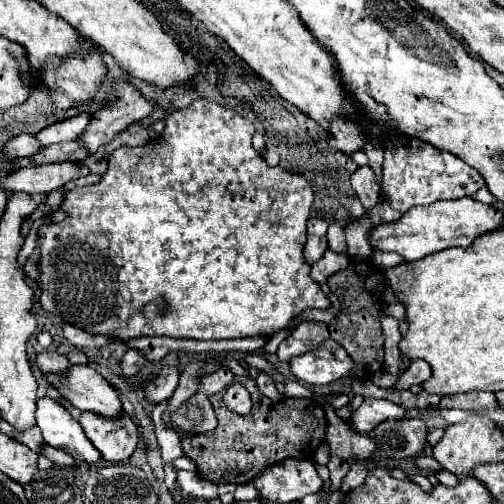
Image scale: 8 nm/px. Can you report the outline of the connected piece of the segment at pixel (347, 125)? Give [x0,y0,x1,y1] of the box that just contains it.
[329,120,365,154]

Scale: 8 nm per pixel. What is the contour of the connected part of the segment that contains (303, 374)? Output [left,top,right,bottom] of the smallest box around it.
[289,342,351,384]

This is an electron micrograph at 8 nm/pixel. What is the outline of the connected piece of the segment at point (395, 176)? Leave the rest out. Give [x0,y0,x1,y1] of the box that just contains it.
[383,140,483,212]

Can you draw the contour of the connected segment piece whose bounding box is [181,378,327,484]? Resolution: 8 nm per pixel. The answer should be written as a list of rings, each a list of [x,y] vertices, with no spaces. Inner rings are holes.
[[[245,378],[245,388],[249,390],[253,400],[253,408],[247,416],[227,410],[227,406],[221,400],[223,392],[217,392],[209,396],[209,402],[213,404],[213,410],[219,420],[219,426],[217,430],[213,430],[213,436],[189,432],[181,434],[183,454],[195,462],[199,476],[209,482],[221,484],[223,474],[223,480],[227,482],[247,484],[255,476],[259,476],[265,466],[281,462],[283,458],[311,460],[325,440],[327,422],[321,404],[315,406],[307,398],[285,398],[281,402],[269,402],[259,392],[253,378]]]

